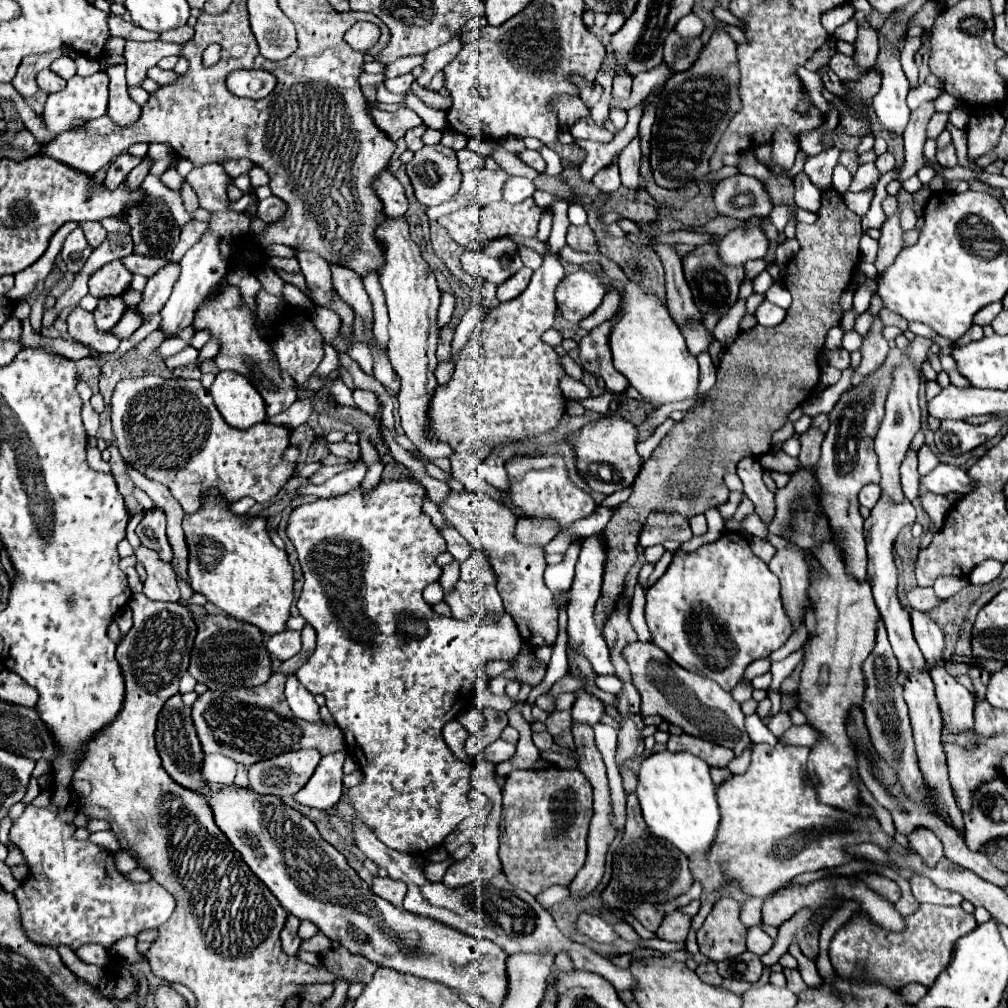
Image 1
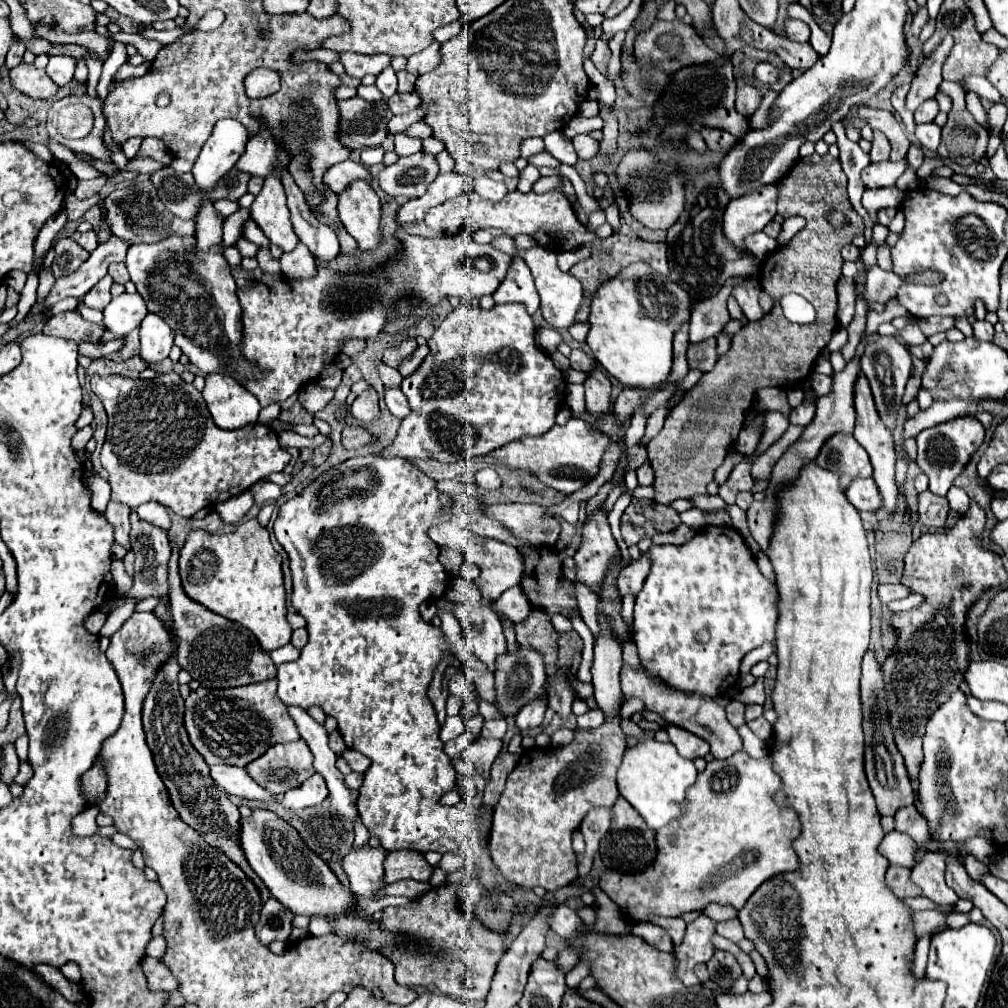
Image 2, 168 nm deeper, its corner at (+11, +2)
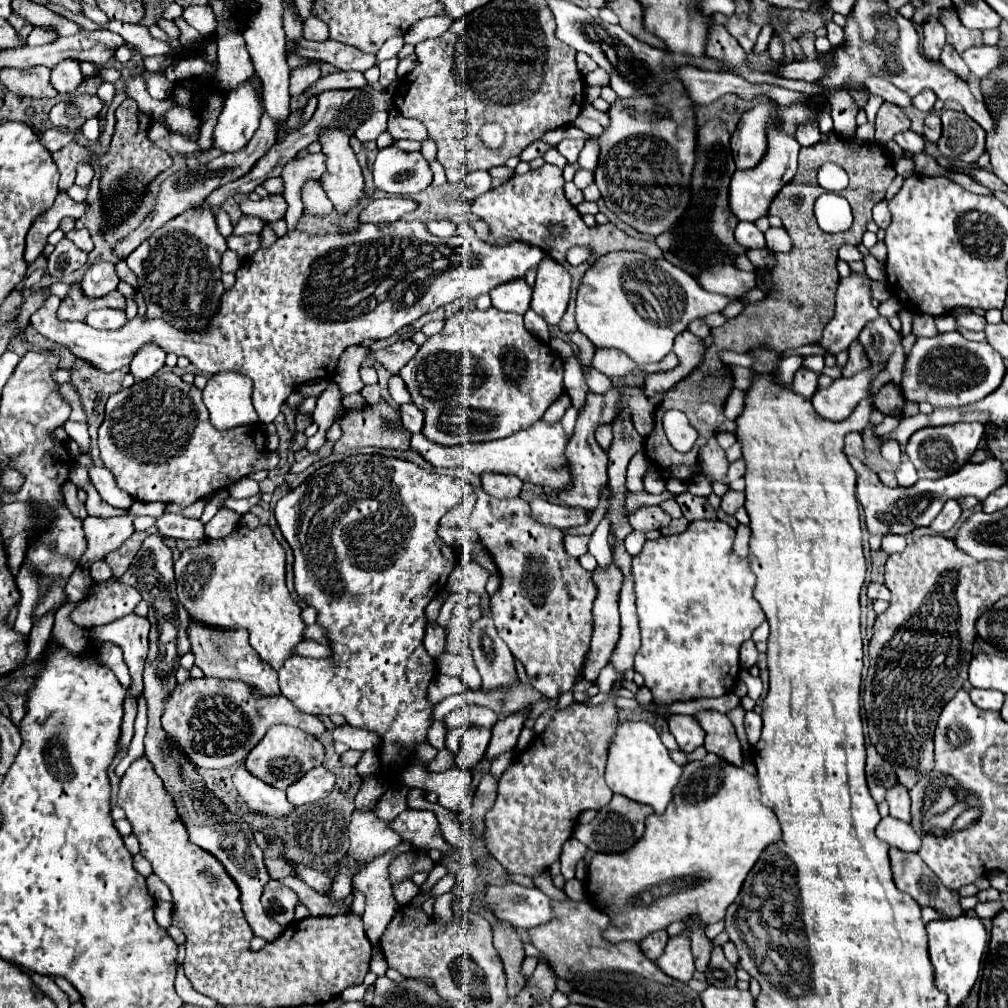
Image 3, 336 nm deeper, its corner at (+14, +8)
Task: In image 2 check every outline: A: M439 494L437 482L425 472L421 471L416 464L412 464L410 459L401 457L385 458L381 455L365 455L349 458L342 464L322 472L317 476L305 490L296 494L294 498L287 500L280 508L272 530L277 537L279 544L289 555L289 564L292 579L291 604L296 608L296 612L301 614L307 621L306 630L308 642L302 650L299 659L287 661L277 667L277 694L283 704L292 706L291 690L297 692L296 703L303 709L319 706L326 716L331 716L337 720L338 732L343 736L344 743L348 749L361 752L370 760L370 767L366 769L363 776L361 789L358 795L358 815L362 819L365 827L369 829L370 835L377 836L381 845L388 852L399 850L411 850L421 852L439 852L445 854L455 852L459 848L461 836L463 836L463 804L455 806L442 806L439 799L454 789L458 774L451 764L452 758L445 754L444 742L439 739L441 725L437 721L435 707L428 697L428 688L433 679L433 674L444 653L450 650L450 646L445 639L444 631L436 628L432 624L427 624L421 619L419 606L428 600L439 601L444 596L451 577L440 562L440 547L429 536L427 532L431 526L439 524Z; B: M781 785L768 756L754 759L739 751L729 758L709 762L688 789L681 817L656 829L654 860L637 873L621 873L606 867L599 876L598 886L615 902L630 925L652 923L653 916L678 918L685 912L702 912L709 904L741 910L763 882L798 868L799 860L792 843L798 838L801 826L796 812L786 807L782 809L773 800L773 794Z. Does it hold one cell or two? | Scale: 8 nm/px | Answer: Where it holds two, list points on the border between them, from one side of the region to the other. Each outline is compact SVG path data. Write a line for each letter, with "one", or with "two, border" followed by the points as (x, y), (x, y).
A: one
B: one

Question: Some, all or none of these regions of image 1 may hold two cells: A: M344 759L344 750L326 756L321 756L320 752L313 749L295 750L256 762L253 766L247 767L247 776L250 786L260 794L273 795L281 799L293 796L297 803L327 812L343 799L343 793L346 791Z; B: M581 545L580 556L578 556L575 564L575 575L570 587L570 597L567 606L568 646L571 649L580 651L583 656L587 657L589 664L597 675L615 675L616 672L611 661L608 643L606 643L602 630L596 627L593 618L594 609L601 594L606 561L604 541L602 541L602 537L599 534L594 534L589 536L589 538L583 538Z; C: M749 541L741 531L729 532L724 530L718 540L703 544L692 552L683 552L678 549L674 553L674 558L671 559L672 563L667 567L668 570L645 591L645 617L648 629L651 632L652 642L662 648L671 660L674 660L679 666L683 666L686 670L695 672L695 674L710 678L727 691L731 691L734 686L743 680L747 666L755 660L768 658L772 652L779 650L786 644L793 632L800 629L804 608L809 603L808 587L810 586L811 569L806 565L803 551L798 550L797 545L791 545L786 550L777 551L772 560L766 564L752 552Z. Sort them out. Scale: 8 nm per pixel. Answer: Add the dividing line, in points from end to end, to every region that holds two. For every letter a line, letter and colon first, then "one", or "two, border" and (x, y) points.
A: two, border (322, 756), (310, 778), (293, 796)
B: one
C: two, border (768, 564), (767, 566), (779, 581), (782, 607), (793, 631)

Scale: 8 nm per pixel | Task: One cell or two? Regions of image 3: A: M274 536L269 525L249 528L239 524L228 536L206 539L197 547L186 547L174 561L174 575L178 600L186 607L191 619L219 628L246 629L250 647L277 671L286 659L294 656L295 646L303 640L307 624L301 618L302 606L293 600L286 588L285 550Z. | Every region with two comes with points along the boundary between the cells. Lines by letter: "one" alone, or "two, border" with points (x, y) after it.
A: one

